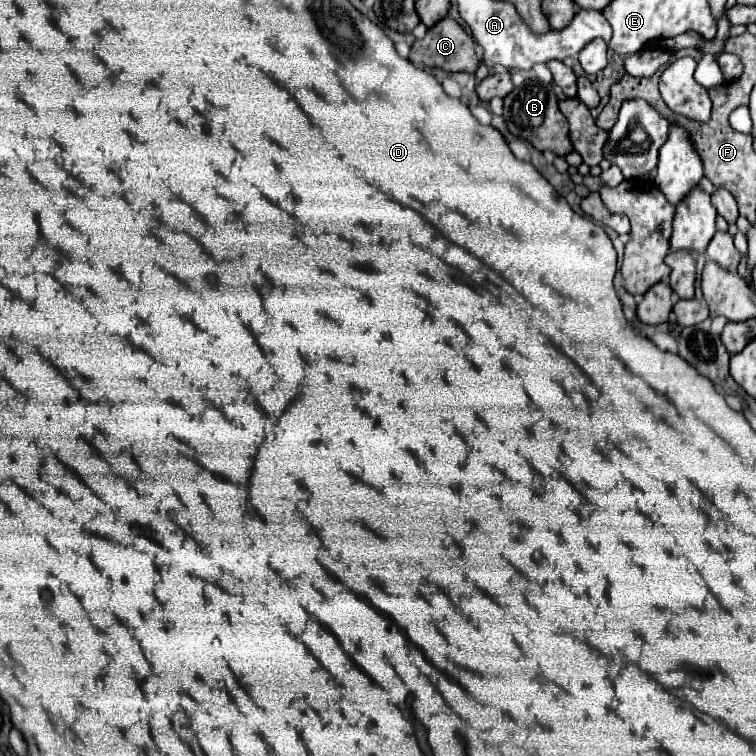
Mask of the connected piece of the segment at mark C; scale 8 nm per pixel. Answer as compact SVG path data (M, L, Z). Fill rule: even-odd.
M449 16L429 28L425 38L411 46L409 60L445 72L467 74L475 74L481 62L475 54L475 40Z

